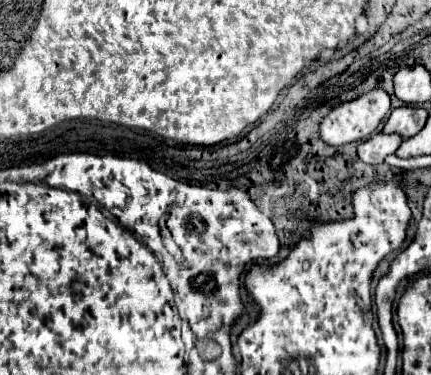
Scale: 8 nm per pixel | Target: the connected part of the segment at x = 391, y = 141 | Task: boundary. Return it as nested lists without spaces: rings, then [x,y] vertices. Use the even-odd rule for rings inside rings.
[[[379,132],[379,134],[373,134],[371,138],[363,140],[357,148],[357,154],[365,164],[383,164],[383,160],[389,154],[397,152],[401,142],[403,142],[403,138],[399,134]]]

